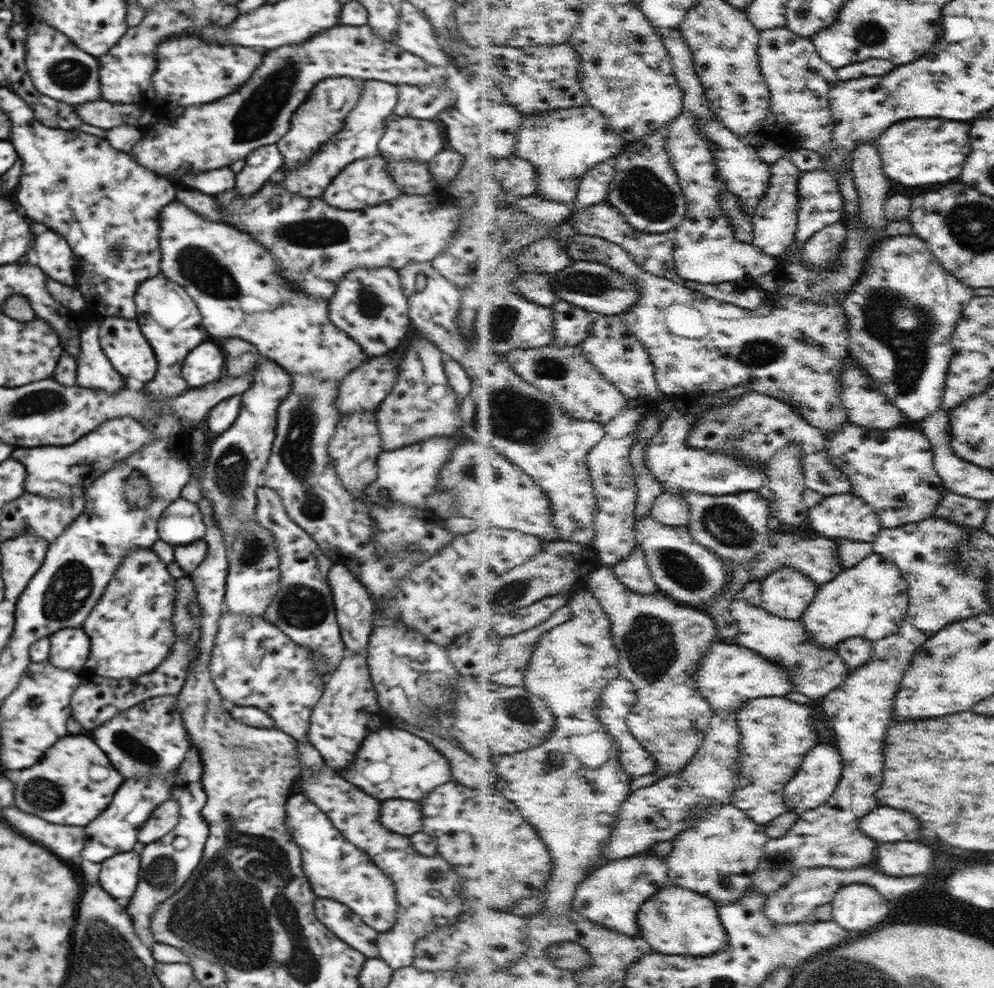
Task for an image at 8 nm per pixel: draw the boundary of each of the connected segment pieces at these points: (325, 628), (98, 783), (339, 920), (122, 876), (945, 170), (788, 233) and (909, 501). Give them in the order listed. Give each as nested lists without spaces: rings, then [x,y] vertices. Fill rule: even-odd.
[[[262,487],[258,488],[256,498],[255,518],[264,528],[272,531],[281,560],[281,589],[274,595],[263,617],[296,644],[314,653],[322,653],[327,669],[333,672],[348,653],[337,623],[332,589],[328,582],[328,573],[334,562],[321,551],[310,534],[290,520],[278,493]]]
[[[64,736],[44,752],[44,758],[38,764],[28,770],[20,770],[20,778],[14,788],[14,802],[22,812],[36,814],[48,822],[64,826],[86,826],[102,810],[106,810],[120,784],[120,774],[112,768],[110,760],[106,754],[102,754],[92,738]],[[96,768],[102,768],[102,772],[98,772],[94,778],[92,770]]]
[[[318,897],[313,902],[316,918],[348,946],[368,958],[379,958],[379,932],[368,926],[350,907]]]
[[[133,851],[118,854],[100,864],[100,886],[119,902],[127,903],[136,892],[141,867],[140,856]]]
[[[914,118],[900,122],[877,138],[877,145],[884,156],[886,174],[906,186],[942,184],[960,176],[962,164],[970,150],[970,122],[950,122],[940,118]]]
[[[790,150],[773,165],[773,177],[771,187],[768,194],[760,201],[757,211],[754,214],[754,222],[756,229],[755,246],[764,250],[766,254],[780,258],[786,254],[798,238],[798,229],[801,209],[801,176],[803,171],[792,162],[792,154]]]
[[[849,421],[843,428],[826,430],[833,461],[854,481],[854,494],[866,499],[880,514],[884,528],[898,528],[932,517],[942,498],[943,482],[933,465],[933,445],[923,433],[906,427],[876,430]]]

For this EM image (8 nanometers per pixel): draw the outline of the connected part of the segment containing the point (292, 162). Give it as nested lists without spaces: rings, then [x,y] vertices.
[[[328,77],[317,82],[305,100],[292,113],[288,132],[276,143],[285,158],[284,169],[293,169],[309,159],[325,142],[339,130],[343,130],[346,115],[361,97],[364,81],[350,77]]]

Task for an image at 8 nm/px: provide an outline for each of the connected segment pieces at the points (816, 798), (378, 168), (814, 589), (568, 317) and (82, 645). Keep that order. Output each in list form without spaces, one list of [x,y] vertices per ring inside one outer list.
[[[820,744],[816,746],[802,765],[801,772],[790,782],[786,788],[786,800],[792,811],[800,816],[805,815],[809,810],[820,809],[830,798],[837,793],[845,777],[845,758],[840,748],[836,745]]]
[[[380,154],[361,158],[346,165],[335,177],[330,186],[321,194],[326,204],[340,210],[362,210],[366,206],[374,206],[378,202],[394,200],[402,196],[401,190],[387,171],[387,161]]]
[[[798,567],[775,570],[763,584],[763,607],[782,618],[800,620],[817,598],[821,585]]]
[[[559,300],[554,305],[556,311],[555,329],[557,337],[555,346],[578,346],[590,336],[596,314],[588,311],[574,303]]]
[[[66,627],[49,636],[50,654],[49,661],[58,668],[66,670],[84,671],[84,663],[90,654],[90,637],[82,627]]]

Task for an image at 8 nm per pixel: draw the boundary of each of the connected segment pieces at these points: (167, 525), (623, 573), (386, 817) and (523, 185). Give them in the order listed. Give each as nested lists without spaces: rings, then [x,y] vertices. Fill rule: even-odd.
[[[183,497],[174,500],[158,520],[159,538],[173,547],[202,539],[207,526],[199,506]]]
[[[637,543],[635,551],[625,561],[619,562],[613,570],[626,586],[636,592],[647,595],[663,594],[654,578],[646,549],[640,543]]]
[[[388,800],[382,804],[382,824],[398,834],[416,834],[422,830],[422,810],[408,800]]]
[[[518,154],[495,160],[493,174],[513,197],[528,197],[539,192],[541,178],[537,166]]]

